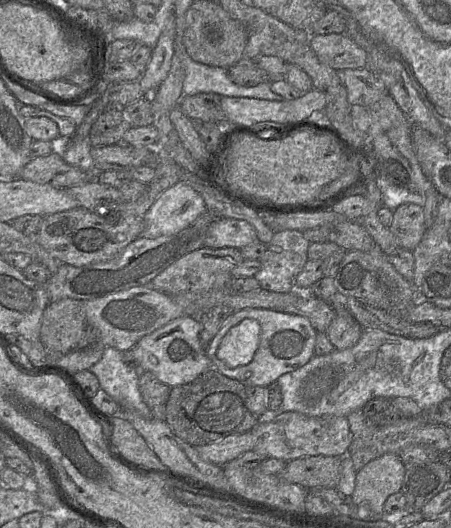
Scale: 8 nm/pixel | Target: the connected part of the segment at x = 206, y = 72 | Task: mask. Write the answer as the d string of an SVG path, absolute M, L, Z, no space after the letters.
M182 48L182 65L185 73L182 90L185 96L214 93L221 97L284 101L284 98L271 90L271 82L260 83L254 87L236 85L230 80L228 69L195 62L185 48Z

